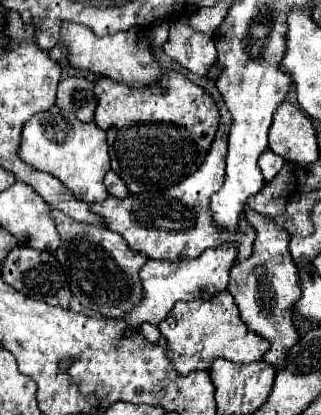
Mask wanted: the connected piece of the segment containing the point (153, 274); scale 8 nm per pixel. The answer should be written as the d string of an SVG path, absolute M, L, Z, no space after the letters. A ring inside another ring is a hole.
M224 242L224 246L218 246L214 252L202 252L198 258L182 258L176 262L168 262L168 260L148 260L146 266L140 268L140 282L142 282L142 298L140 302L134 306L134 310L130 310L124 316L126 322L126 330L136 332L140 330L140 326L144 322L148 324L160 324L168 312L174 308L174 304L178 300L204 300L204 298L214 298L218 292L224 292L228 286L228 274L230 268L236 262L236 242Z

